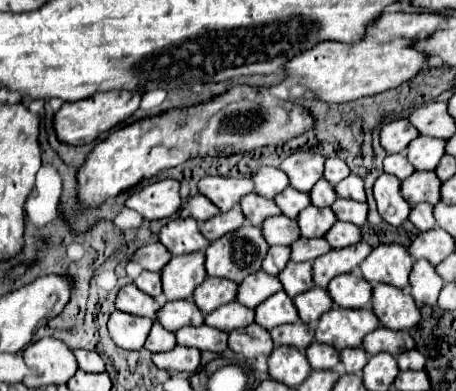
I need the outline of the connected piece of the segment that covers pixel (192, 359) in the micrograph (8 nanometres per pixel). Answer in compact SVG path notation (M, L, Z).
M180 345L174 347L172 351L156 353L152 357L152 361L160 369L166 369L166 371L186 371L186 373L194 373L202 365L202 357L200 357L198 349L180 347Z

